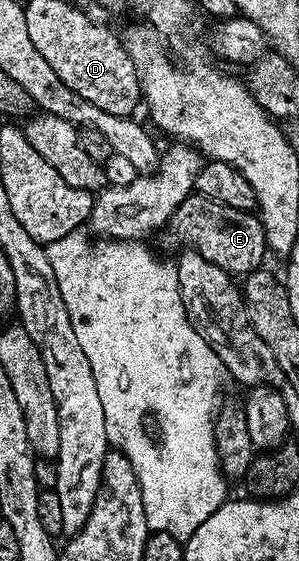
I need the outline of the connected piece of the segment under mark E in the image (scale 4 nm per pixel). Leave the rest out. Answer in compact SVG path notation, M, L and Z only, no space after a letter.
M194 192L183 200L183 204L179 204L171 219L172 226L174 232L186 242L184 245L188 249L196 250L203 260L211 260L211 264L219 264L219 268L223 268L230 276L244 276L262 269L264 262L261 261L267 255L267 247L265 229L256 213L231 210Z

